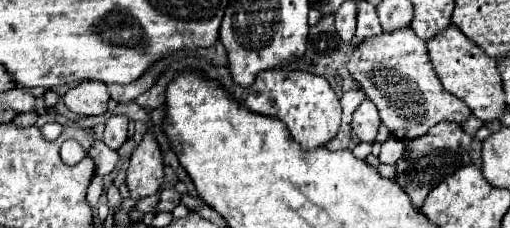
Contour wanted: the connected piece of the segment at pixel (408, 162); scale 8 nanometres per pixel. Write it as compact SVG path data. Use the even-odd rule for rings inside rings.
M441 121L435 129L431 129L425 137L421 139L413 139L409 141L409 147L411 151L401 159L397 161L397 183L405 189L405 193L409 195L411 203L421 209L427 193L437 185L441 183L447 175L455 173L457 169L461 169L463 165L475 165L475 167L481 167L481 147L483 143L477 141L473 135L467 135L461 125L453 125L449 121Z

